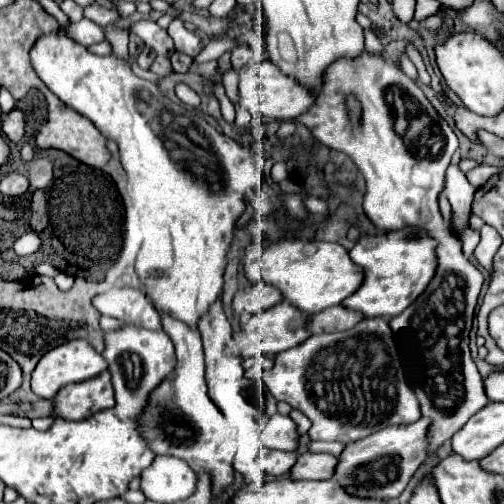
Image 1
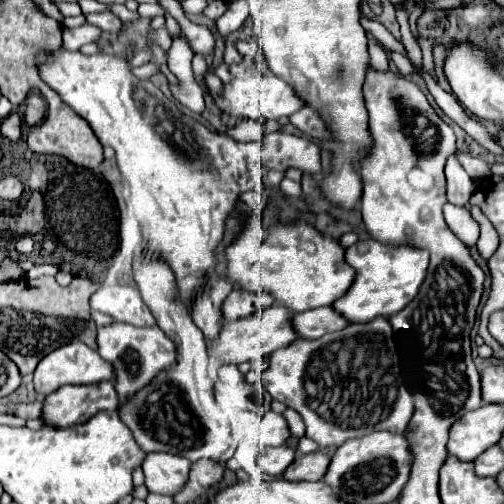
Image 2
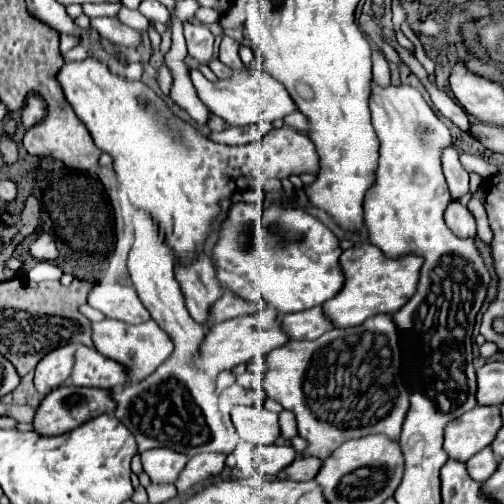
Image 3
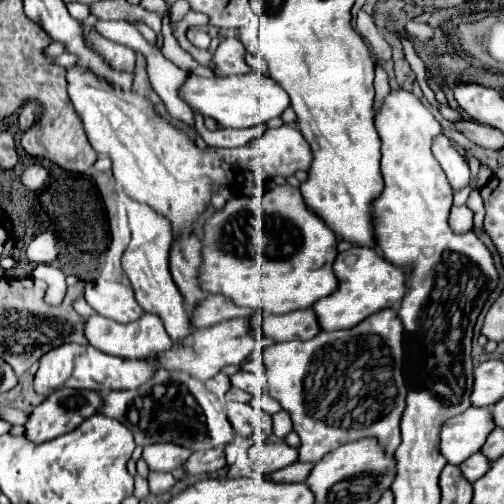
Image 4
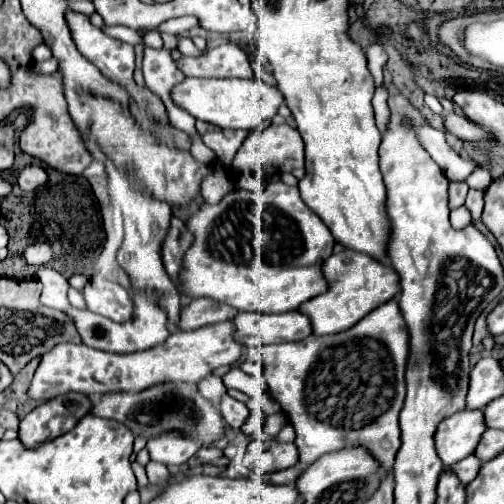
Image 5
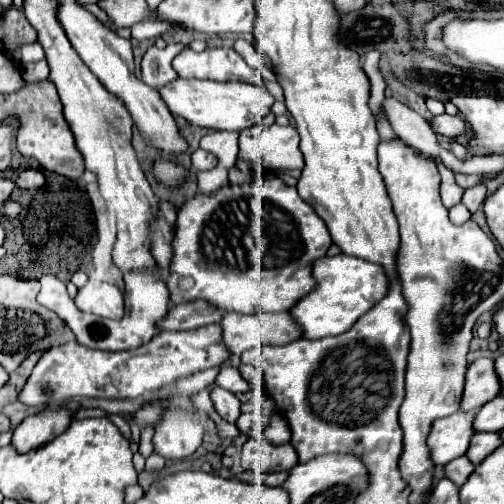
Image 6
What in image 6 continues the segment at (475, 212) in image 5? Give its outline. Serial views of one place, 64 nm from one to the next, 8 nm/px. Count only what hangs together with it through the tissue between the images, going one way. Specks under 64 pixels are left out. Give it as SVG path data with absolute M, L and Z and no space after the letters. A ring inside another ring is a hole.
M484 176L484 182L480 182L480 184L464 190L464 194L462 194L462 204L464 204L470 212L476 212L478 206L482 204L484 194L486 194L486 180L490 180L490 178L492 178L492 176Z

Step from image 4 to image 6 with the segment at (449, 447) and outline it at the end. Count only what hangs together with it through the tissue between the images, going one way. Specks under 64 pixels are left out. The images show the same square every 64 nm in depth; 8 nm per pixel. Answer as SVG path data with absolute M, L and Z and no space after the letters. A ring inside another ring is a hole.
M454 412L452 416L440 418L432 422L432 430L428 434L428 450L434 464L444 466L446 462L464 456L470 438L474 434L472 414Z

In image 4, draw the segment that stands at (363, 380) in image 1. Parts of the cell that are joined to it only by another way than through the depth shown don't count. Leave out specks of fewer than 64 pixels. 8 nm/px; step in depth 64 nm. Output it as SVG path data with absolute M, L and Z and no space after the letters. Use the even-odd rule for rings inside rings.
M392 308L368 316L350 330L320 332L312 340L278 342L264 348L264 366L268 374L266 392L280 402L290 414L294 430L300 436L300 462L316 462L324 454L336 450L342 444L356 442L362 438L374 438L386 454L394 454L400 446L400 416L406 400L406 384L402 376L404 356L404 326Z

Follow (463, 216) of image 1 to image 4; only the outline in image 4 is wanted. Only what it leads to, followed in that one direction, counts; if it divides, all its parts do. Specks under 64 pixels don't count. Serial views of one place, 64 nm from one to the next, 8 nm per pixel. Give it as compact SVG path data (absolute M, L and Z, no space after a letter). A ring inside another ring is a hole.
M440 134L436 136L436 140L432 140L432 154L434 158L440 162L442 170L448 176L448 182L452 186L452 190L460 190L468 184L470 178L470 166L468 162L450 146L450 140Z

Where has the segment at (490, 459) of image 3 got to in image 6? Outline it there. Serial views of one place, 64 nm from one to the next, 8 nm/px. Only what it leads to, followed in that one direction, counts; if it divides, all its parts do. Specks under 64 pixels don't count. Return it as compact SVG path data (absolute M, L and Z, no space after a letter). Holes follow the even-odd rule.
M462 456L462 458L456 458L444 466L444 476L448 480L452 480L454 484L462 486L466 482L466 478L472 474L472 470L474 470L474 464L466 456Z

